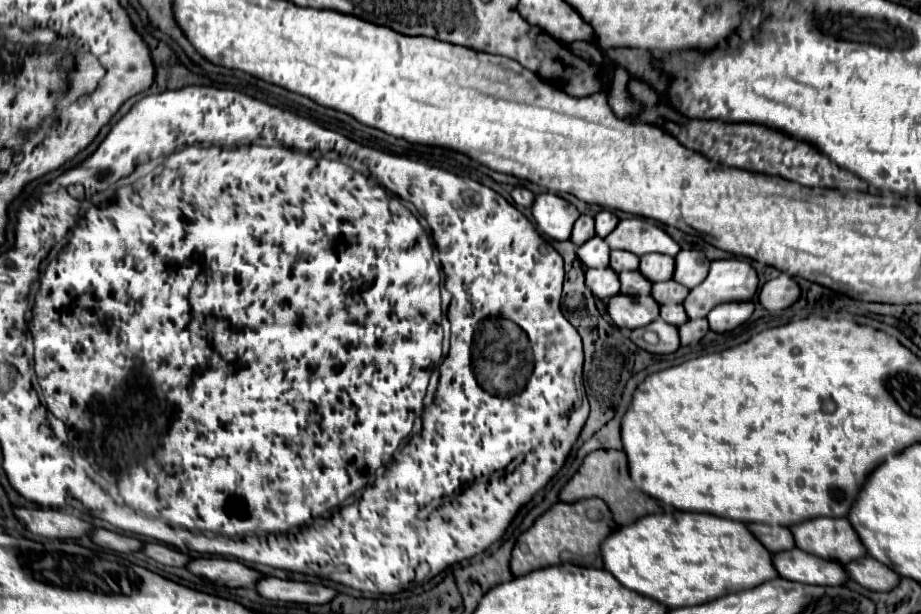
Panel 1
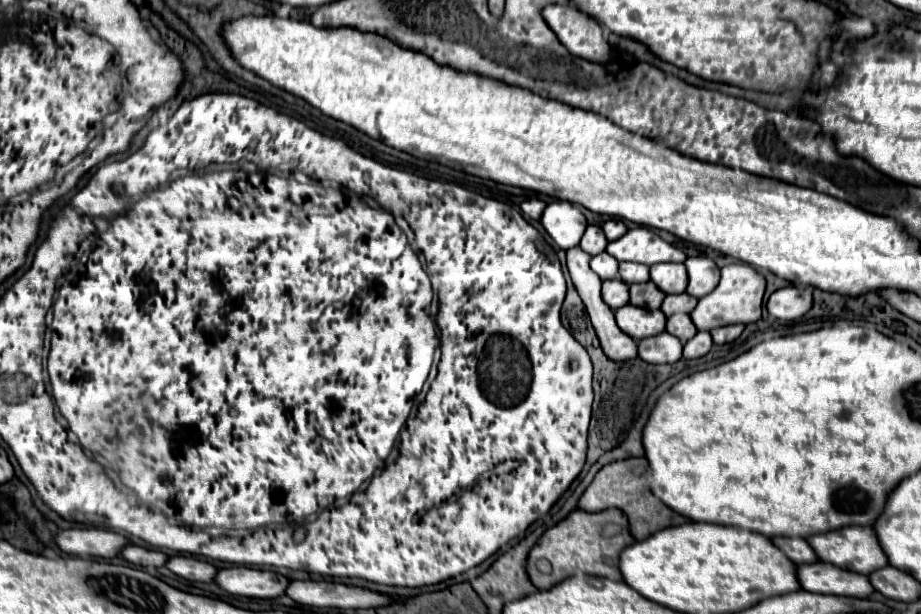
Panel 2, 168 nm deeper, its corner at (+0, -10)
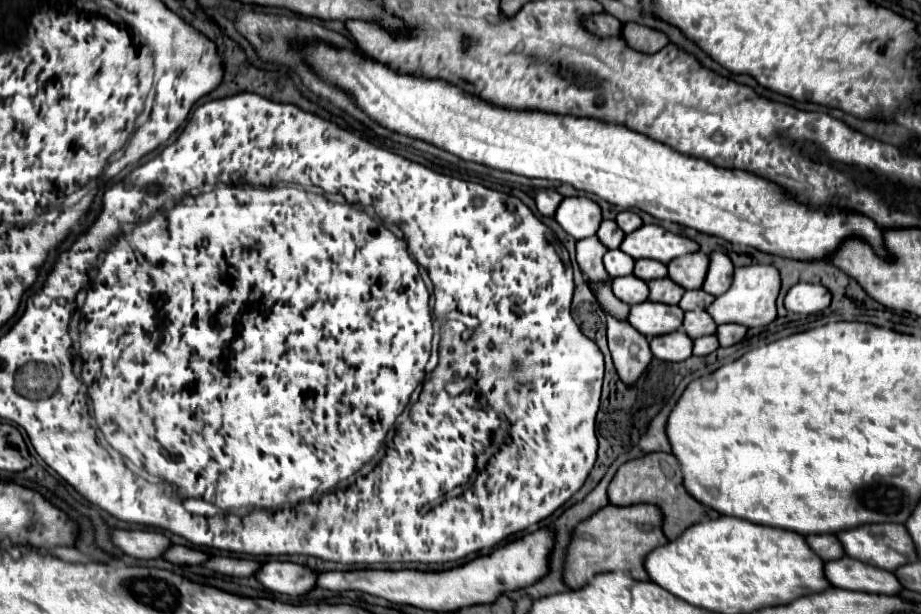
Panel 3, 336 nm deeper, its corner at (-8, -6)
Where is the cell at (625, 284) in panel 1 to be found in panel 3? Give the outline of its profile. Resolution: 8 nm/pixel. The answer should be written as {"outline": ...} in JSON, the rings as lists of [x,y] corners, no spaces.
{"outline":[[[670,278],[652,280],[652,282],[648,282],[648,288],[650,288],[648,300],[662,302],[662,304],[678,304],[680,298],[682,298],[682,294],[686,292],[682,286],[674,284]]]}

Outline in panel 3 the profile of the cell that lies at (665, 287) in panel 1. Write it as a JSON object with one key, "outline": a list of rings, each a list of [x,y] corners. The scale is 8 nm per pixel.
{"outline":[[[688,290],[682,300],[680,300],[680,308],[686,310],[706,310],[710,304],[714,302],[714,296],[706,294],[704,290]]]}

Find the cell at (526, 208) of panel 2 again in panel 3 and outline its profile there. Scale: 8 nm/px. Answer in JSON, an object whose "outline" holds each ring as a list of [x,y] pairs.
{"outline":[[[542,190],[536,196],[536,206],[542,216],[554,216],[560,202],[562,202],[562,196],[556,190]]]}

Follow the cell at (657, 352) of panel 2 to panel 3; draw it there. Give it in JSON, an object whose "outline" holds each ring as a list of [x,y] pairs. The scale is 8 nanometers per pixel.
{"outline":[[[674,330],[650,340],[652,354],[664,362],[682,362],[692,356],[692,340],[684,330]]]}

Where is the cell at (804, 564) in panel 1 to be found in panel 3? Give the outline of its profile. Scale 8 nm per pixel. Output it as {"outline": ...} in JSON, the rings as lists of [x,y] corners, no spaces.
{"outline":[[[848,556],[826,562],[824,576],[832,586],[844,590],[858,590],[870,594],[898,594],[902,590],[900,582],[892,572],[856,562]]]}

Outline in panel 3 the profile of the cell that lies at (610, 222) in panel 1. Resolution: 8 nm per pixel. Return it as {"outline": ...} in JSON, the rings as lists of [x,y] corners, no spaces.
{"outline":[[[620,212],[616,216],[616,222],[618,222],[618,226],[622,228],[624,234],[630,234],[630,232],[634,232],[634,230],[638,230],[642,226],[642,220],[640,220],[640,216],[636,212]]]}

